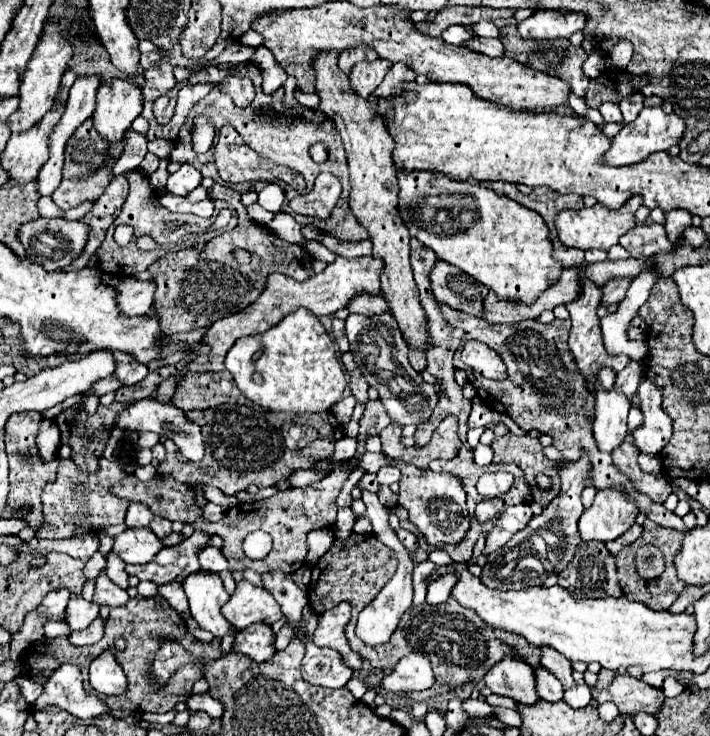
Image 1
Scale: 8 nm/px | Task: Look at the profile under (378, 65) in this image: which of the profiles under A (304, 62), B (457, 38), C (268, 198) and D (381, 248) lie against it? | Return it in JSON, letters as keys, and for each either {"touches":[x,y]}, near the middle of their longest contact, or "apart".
{"A":{"touches":[385,59]},"B":"apart","C":"apart","D":{"touches":[355,90]}}

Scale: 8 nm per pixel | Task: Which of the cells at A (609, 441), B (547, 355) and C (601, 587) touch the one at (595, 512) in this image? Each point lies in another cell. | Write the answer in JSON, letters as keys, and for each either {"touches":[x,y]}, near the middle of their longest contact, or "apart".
{"A":"apart","B":{"touches":[625,491]},"C":{"touches":[594,540]}}

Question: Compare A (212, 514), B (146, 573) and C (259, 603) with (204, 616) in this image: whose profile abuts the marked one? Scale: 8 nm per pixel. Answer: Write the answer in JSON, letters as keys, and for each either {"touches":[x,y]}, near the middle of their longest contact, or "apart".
{"A":"apart","B":{"touches":[189,574]},"C":{"touches":[224,617]}}

